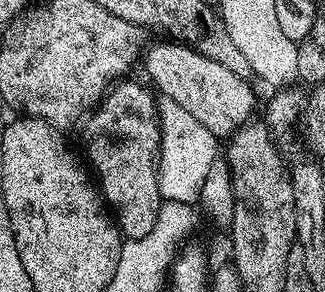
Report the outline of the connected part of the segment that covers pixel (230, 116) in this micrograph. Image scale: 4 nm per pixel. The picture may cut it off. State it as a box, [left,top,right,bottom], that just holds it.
[143,41,257,135]

